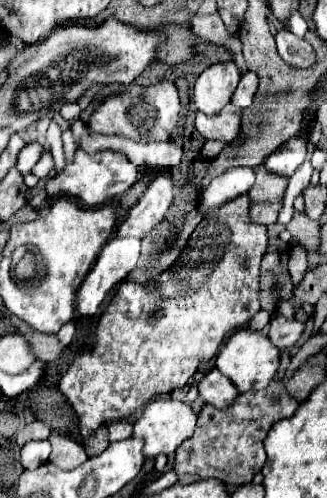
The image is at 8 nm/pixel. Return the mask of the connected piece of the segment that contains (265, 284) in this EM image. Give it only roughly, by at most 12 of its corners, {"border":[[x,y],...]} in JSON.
{"border":[[269,238],[261,262],[261,308],[273,312],[273,286],[289,300],[291,244]]}

